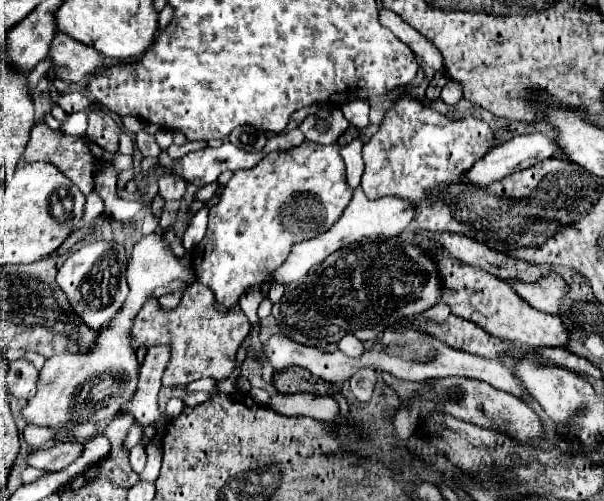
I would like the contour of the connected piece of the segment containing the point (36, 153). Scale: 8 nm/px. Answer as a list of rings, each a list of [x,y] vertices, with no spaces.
[[[45,122],[33,126],[27,148],[25,148],[25,160],[27,162],[37,162],[37,160],[47,160],[57,164],[57,168],[75,184],[79,186],[79,190],[87,196],[93,190],[93,168],[97,164],[97,160],[93,158],[93,154],[89,152],[87,144],[83,142],[83,138],[77,136],[67,136],[59,130],[51,130]]]

